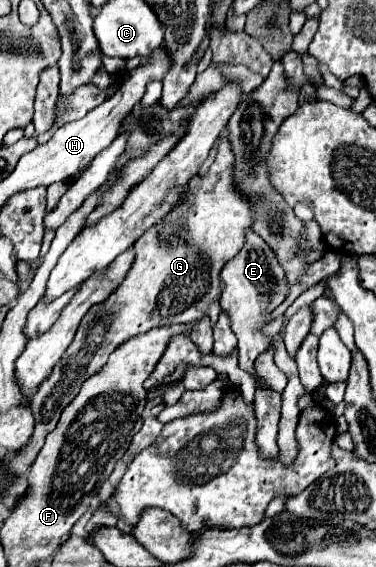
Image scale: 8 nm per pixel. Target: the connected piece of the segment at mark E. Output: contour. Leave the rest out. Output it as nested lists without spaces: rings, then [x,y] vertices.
[[[254,231],[246,233],[246,243],[236,257],[226,261],[220,271],[220,305],[230,313],[232,329],[238,337],[239,367],[254,375],[252,363],[254,359],[268,349],[270,341],[260,333],[260,327],[270,321],[270,313],[284,301],[288,295],[288,287],[284,285],[284,271],[280,269],[272,249],[268,249],[266,241],[260,239]]]

